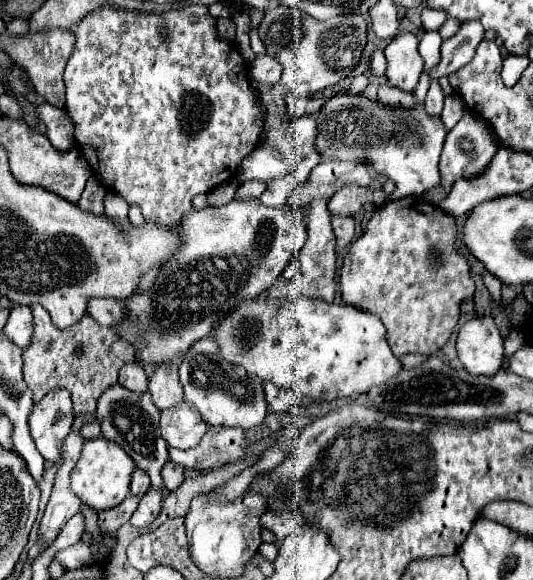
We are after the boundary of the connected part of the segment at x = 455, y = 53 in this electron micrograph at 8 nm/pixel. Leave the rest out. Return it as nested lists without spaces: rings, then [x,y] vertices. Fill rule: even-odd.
[[[463,22],[459,32],[443,42],[441,62],[433,70],[429,70],[429,78],[439,80],[441,76],[449,76],[451,72],[471,62],[477,44],[483,40],[483,34],[485,28],[481,26],[481,22]]]

